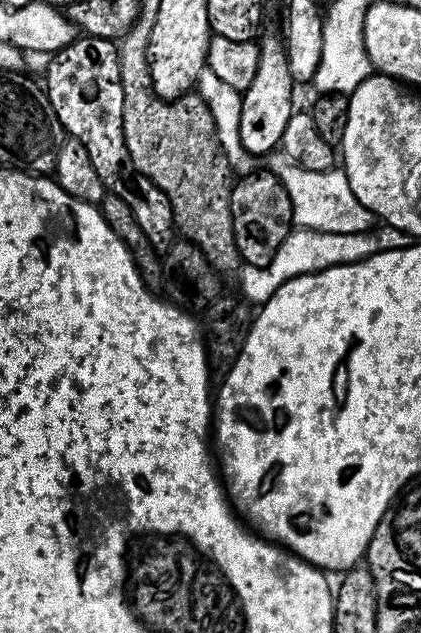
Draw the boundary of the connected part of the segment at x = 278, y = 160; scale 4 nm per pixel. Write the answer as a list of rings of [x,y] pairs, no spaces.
[[[281,154],[269,156],[269,166],[278,180],[288,189],[292,201],[294,227],[308,231],[323,231],[324,233],[356,233],[369,232],[370,226],[376,222],[373,211],[369,211],[352,193],[352,185],[348,185],[345,170],[331,169],[329,171],[313,171],[299,167],[297,163],[287,161]]]

